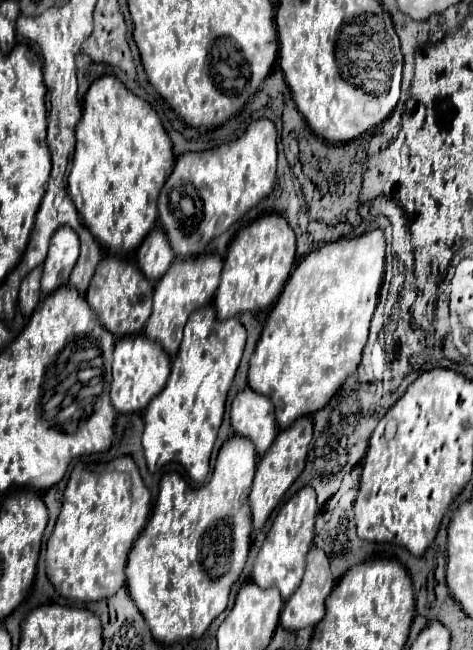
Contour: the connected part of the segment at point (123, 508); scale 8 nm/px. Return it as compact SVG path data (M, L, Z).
M120 457L104 466L89 465L87 468L93 471L84 469L84 465L76 465L70 473L68 485L64 489L62 513L48 539L46 573L56 591L60 591L64 597L76 601L100 601L116 595L118 589L126 583L124 569L128 561L128 551L146 527L150 515L150 491L146 489L132 457Z

